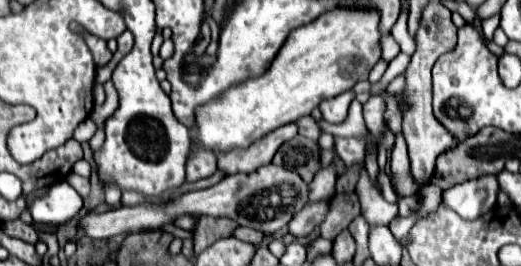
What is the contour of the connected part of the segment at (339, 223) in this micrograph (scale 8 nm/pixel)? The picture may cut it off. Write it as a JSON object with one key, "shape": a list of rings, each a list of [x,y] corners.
{"shape":[[[351,193],[349,197],[335,197],[329,213],[325,215],[325,221],[319,225],[319,235],[323,239],[333,241],[343,229],[349,227],[349,223],[359,215],[359,201],[357,195]]]}

